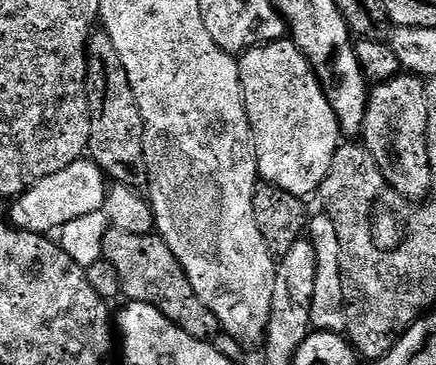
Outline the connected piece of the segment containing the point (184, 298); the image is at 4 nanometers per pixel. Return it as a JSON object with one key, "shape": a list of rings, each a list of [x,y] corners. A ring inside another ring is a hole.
{"shape":[[[108,227],[103,239],[103,259],[113,262],[113,267],[121,278],[123,296],[128,301],[148,304],[161,310],[161,314],[165,314],[169,322],[181,326],[185,334],[198,340],[210,341],[215,338],[211,336],[220,335],[221,329],[213,310],[209,310],[209,306],[205,306],[205,302],[197,298],[181,262],[177,262],[173,250],[169,250],[162,236],[125,234],[125,230]]]}

